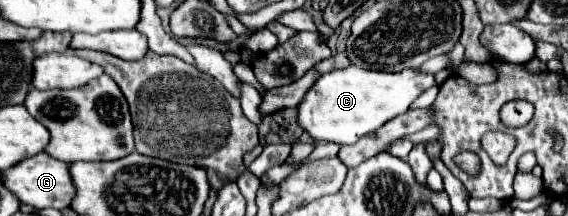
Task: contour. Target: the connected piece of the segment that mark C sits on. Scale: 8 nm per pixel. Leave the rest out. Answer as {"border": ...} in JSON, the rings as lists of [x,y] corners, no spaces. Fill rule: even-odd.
{"border":[[[351,64],[343,70],[321,74],[315,80],[313,88],[309,88],[303,102],[297,108],[297,124],[305,132],[309,132],[311,138],[317,142],[355,144],[361,136],[375,132],[387,120],[407,112],[411,102],[435,84],[437,82],[433,74],[421,74],[415,70],[387,74],[363,70]]]}

